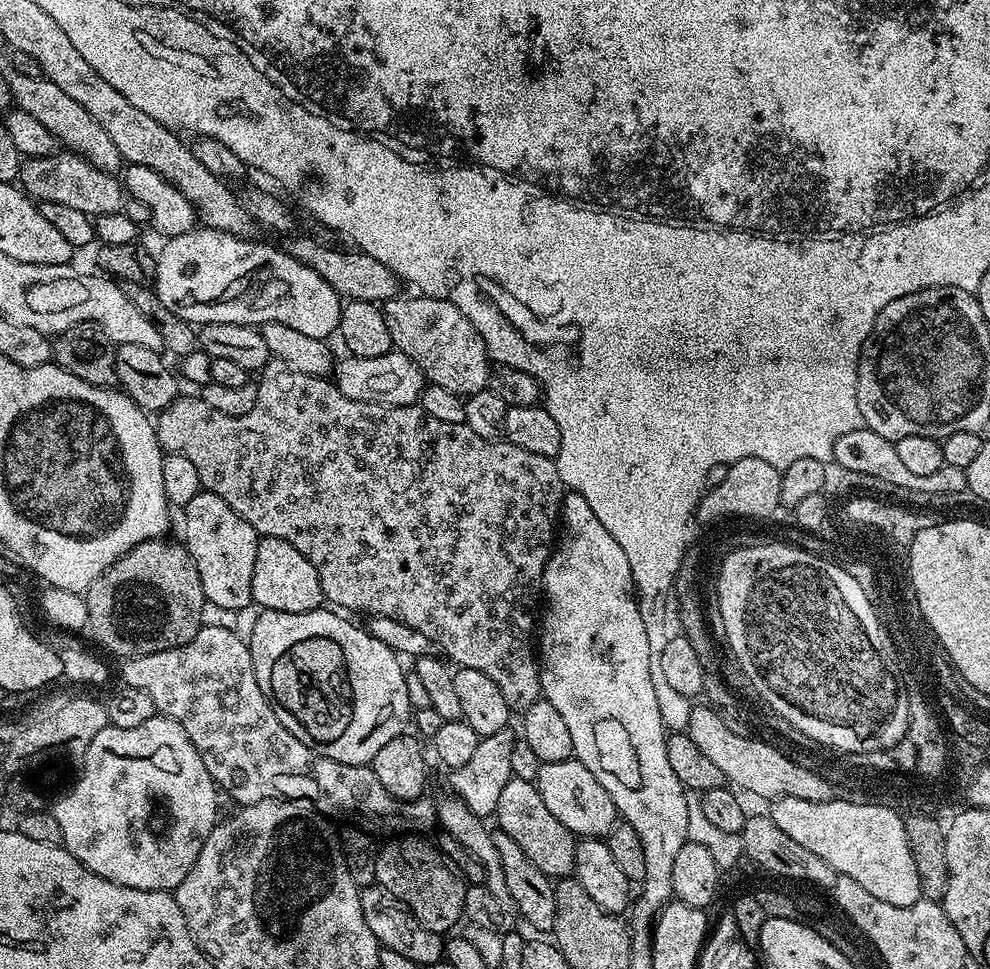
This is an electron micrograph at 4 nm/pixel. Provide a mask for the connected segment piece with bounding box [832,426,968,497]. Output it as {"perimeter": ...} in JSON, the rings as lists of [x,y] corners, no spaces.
{"perimeter":[[[863,426],[850,430],[850,434],[842,434],[842,438],[834,442],[832,460],[846,470],[870,474],[870,478],[882,478],[882,482],[906,486],[906,490],[926,490],[930,494],[954,494],[957,497],[968,492],[968,473],[965,469],[944,464],[934,470],[934,474],[913,474],[898,458],[898,450],[893,441],[882,438],[882,434],[874,434],[874,430]]]}

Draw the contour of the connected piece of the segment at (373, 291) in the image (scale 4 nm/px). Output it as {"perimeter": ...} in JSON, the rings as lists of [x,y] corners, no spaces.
{"perimeter":[[[293,235],[292,241],[286,244],[286,251],[298,262],[310,266],[314,274],[318,274],[345,301],[361,300],[371,304],[380,304],[386,300],[397,299],[396,292],[402,287],[401,281],[378,258],[370,258],[370,254],[359,250],[343,252],[340,248],[331,248],[328,244],[319,244],[312,236]]]}

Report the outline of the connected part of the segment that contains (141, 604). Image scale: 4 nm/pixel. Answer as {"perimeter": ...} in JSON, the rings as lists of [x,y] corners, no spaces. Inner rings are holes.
{"perimeter":[[[168,538],[147,540],[118,558],[86,589],[86,599],[90,633],[106,651],[114,652],[119,658],[154,654],[190,642],[202,627],[202,606],[206,602],[194,558],[190,558],[183,543],[171,544]]]}

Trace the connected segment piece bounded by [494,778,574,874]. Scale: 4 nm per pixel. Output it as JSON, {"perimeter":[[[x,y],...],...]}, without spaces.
{"perimeter":[[[520,778],[513,779],[512,783],[505,788],[502,798],[498,802],[494,820],[500,823],[497,824],[499,831],[510,834],[510,838],[514,838],[514,842],[518,842],[518,846],[522,846],[524,853],[536,863],[537,868],[548,874],[556,871],[564,874],[567,873],[564,871],[569,871],[574,851],[574,836],[566,826],[562,826],[562,822],[558,822],[554,818],[554,814],[550,814],[550,810],[546,810],[546,802],[542,802],[542,794],[538,794],[535,783],[528,781],[527,784]]]}

